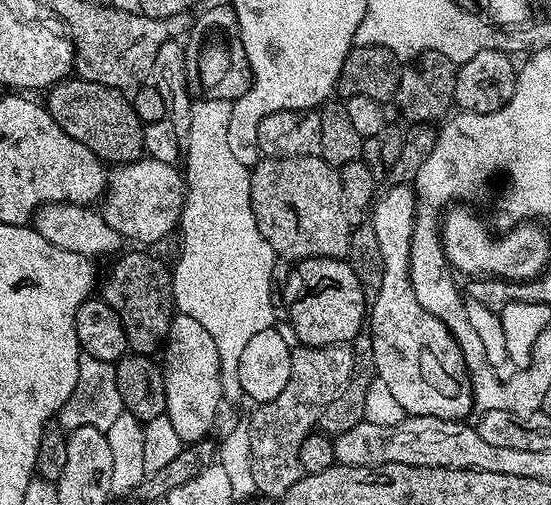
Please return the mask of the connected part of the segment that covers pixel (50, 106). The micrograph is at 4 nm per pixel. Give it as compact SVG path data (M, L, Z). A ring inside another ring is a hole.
M81 77L61 79L49 88L44 106L52 121L80 145L92 149L97 159L107 165L134 163L144 155L143 121L134 111L133 102L121 95L117 86L93 83Z

